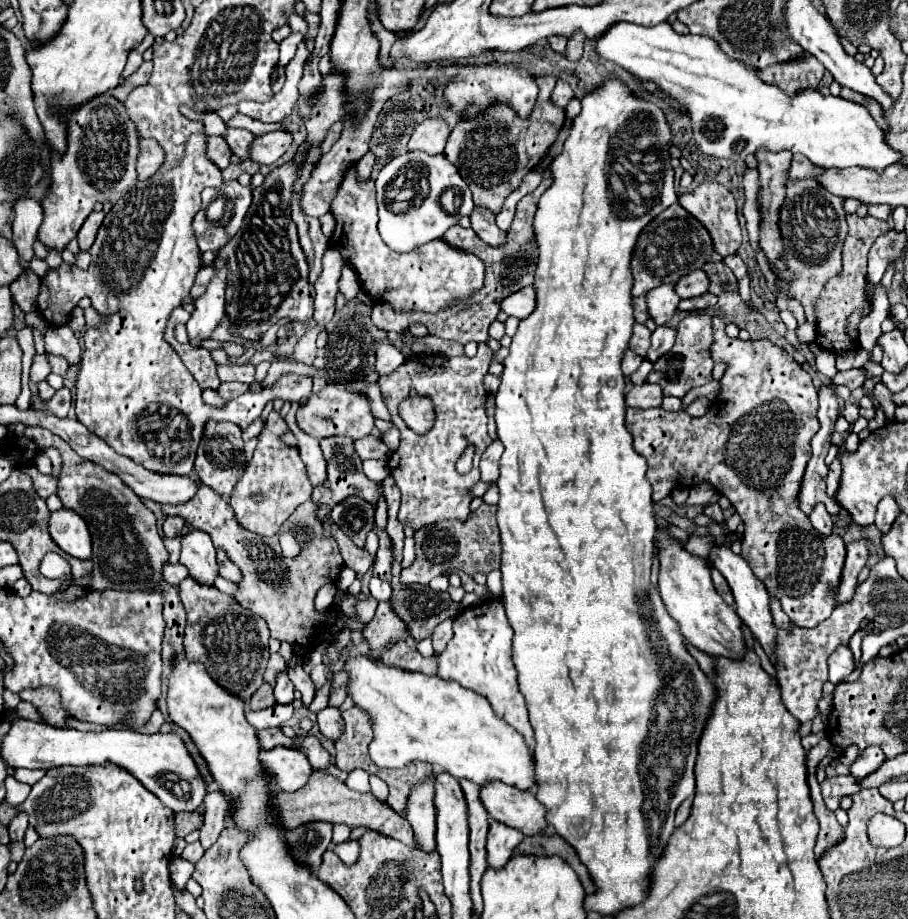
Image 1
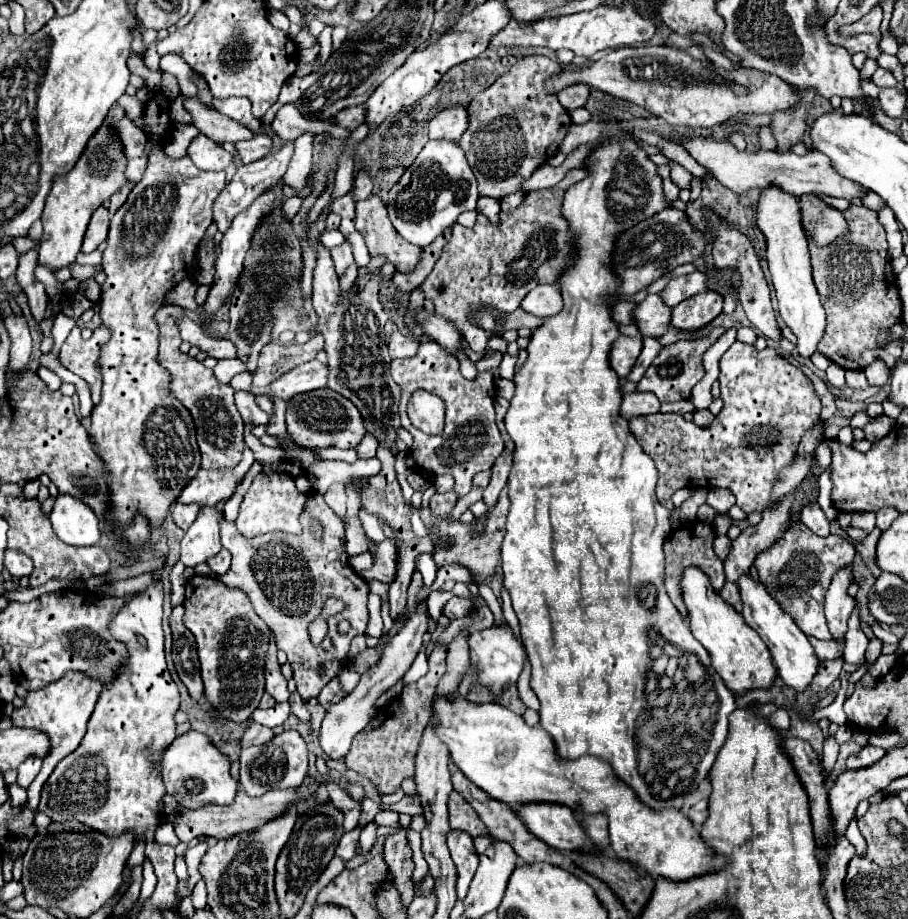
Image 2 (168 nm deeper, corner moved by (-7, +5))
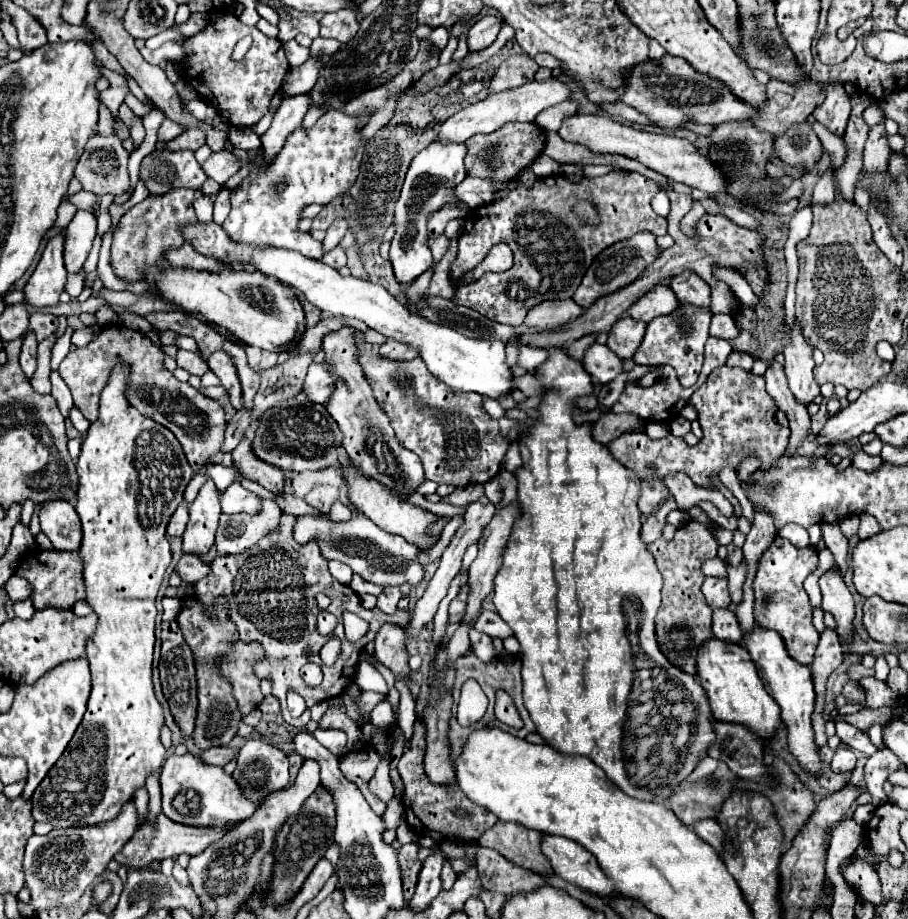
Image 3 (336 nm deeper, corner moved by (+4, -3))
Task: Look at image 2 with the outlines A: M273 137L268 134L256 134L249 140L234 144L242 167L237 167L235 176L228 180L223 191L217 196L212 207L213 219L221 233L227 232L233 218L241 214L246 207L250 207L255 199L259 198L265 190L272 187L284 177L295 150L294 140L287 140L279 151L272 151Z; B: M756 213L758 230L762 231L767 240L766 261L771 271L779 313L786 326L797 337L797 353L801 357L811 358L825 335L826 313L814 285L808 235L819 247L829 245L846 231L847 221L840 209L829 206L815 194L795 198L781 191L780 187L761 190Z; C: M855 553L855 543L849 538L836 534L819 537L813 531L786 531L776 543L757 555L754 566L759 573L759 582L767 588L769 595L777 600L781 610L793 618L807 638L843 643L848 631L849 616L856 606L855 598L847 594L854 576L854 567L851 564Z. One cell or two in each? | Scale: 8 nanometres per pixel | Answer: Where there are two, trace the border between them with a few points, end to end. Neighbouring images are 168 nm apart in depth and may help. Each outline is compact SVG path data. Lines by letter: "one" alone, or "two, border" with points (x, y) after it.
A: two, border (273, 151), (258, 160), (243, 165)
B: two, border (798, 198), (797, 203), (802, 229), (807, 235)
C: two, border (850, 565), (842, 567), (832, 577), (824, 596), (823, 611), (832, 639)

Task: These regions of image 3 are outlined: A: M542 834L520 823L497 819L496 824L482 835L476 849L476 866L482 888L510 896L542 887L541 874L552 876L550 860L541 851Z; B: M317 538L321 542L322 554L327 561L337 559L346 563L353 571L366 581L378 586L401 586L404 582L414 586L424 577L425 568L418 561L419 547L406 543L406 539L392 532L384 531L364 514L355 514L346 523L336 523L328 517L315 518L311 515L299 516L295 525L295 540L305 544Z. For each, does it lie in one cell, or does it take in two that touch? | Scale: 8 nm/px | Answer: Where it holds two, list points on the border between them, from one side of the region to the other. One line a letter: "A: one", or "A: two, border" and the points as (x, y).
A: two, border (479, 846), (494, 848), (510, 861), (523, 865), (539, 875)
B: one

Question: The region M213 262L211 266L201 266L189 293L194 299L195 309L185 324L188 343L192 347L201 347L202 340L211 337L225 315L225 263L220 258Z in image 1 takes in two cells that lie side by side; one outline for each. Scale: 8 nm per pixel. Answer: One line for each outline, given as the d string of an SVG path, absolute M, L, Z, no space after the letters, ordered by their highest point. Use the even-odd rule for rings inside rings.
M215 259L213 265L217 270L206 293L194 300L195 309L191 314L187 327L188 343L192 347L201 347L202 340L210 338L212 331L225 315L225 291L227 274L225 263Z
M214 265L201 266L200 271L196 275L194 285L189 293L194 300L203 296L203 293L206 293L215 273L217 273L217 270Z

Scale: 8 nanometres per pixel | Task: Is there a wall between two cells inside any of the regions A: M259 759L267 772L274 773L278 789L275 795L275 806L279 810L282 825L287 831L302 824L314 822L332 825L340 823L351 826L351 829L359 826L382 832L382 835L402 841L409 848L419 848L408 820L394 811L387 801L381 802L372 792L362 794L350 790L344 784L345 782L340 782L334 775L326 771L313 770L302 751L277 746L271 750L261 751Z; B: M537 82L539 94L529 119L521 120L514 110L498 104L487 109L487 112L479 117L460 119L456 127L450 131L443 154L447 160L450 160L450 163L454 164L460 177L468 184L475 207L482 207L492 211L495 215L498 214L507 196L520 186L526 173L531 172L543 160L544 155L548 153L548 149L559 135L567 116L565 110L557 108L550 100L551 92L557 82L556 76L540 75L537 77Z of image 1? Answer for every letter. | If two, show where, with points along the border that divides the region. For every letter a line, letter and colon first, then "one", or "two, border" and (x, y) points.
A: two, border (313, 770), (305, 784), (296, 791), (278, 790)
B: one

